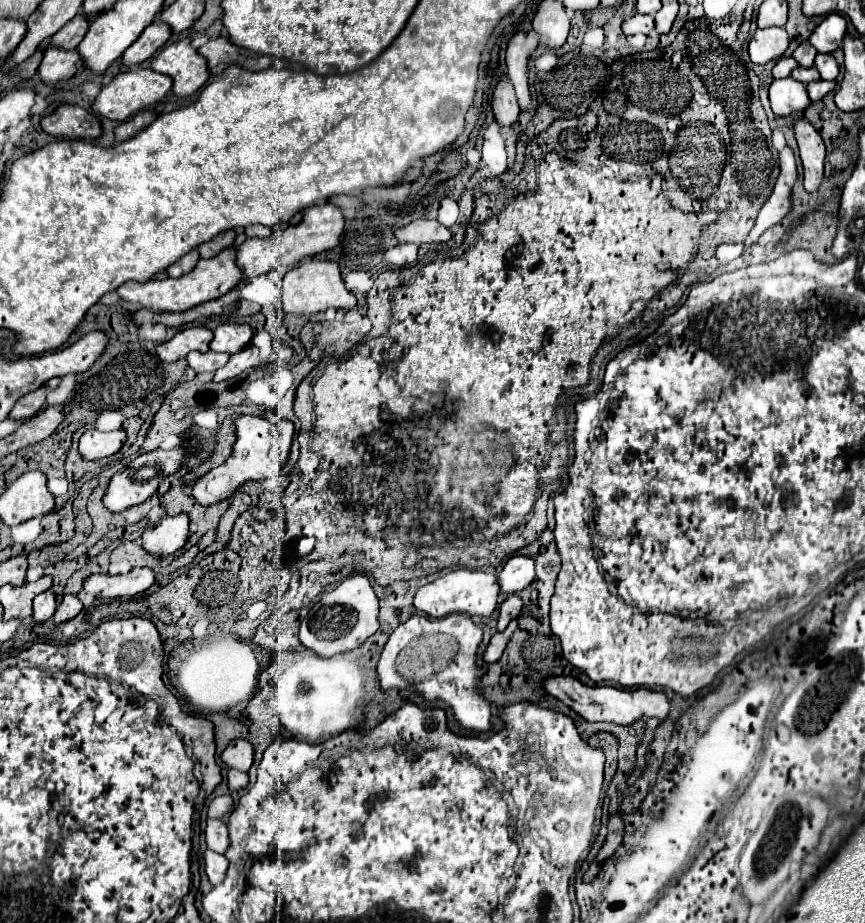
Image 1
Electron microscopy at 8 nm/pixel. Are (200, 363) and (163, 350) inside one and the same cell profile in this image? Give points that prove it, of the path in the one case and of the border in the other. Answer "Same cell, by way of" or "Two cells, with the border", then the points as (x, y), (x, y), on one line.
Two cells, with the border (186, 359), (186, 356), (188, 356), (190, 352), (198, 351), (204, 353), (209, 351)

